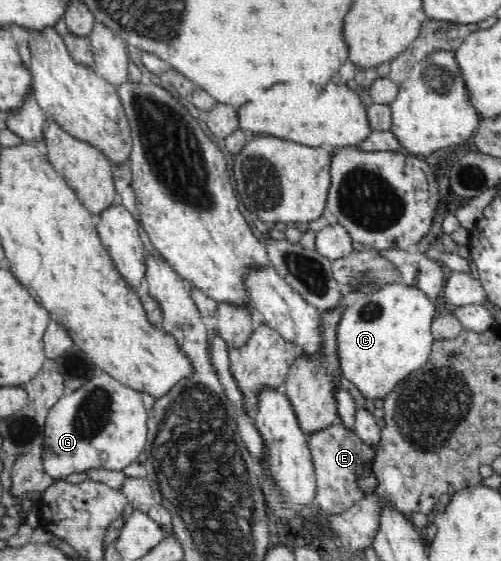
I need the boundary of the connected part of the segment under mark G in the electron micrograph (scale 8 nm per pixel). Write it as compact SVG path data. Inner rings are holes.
M98 371L70 395L62 395L45 417L40 454L44 470L54 479L90 469L124 470L147 445L147 412L138 391Z

